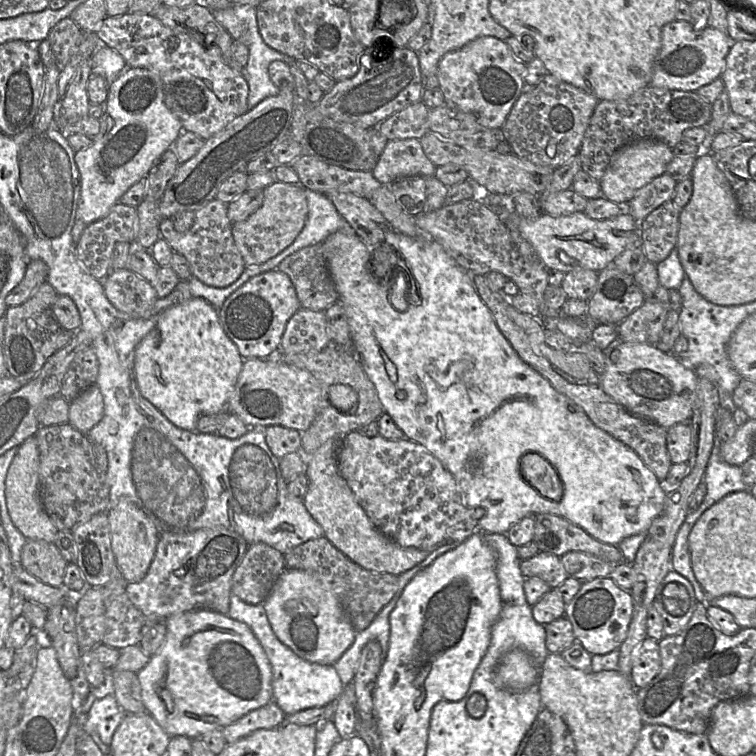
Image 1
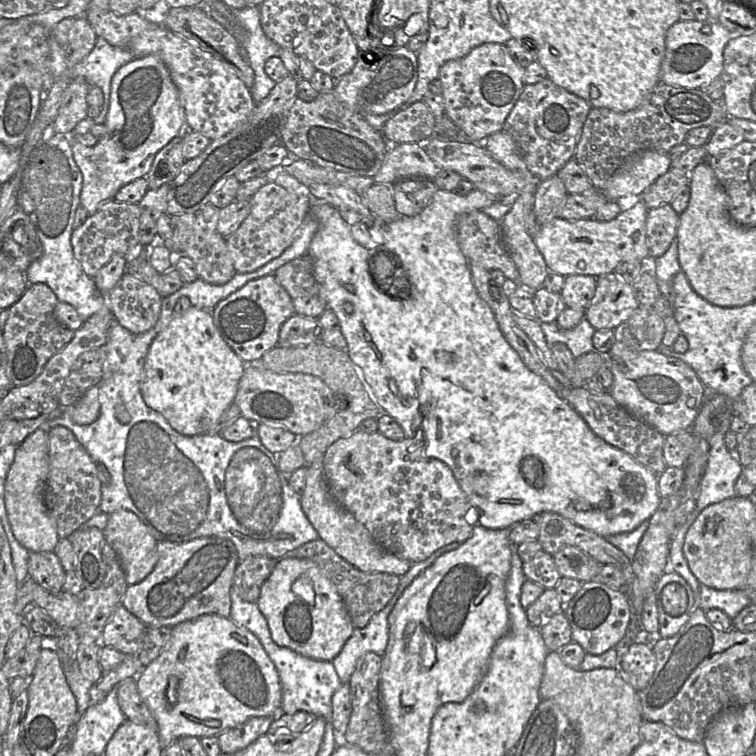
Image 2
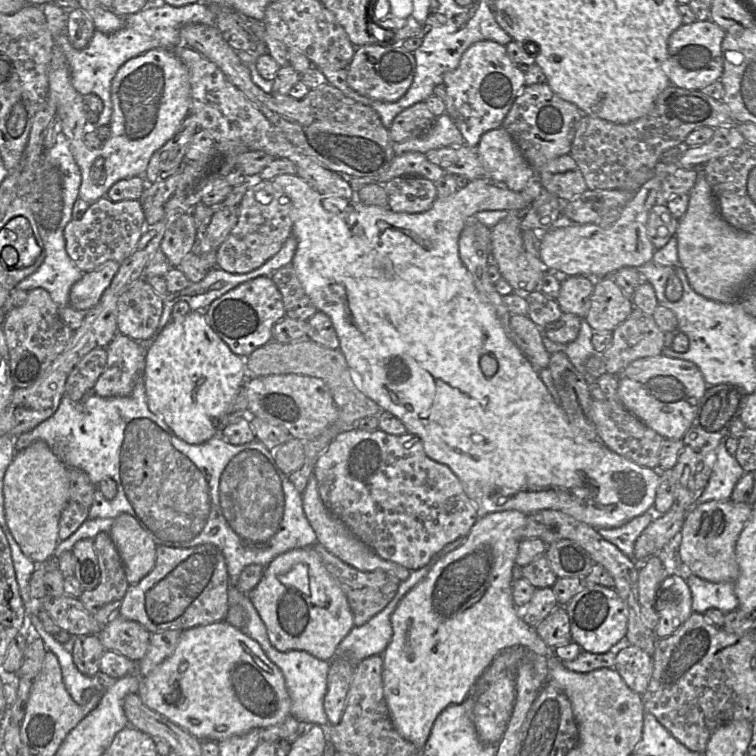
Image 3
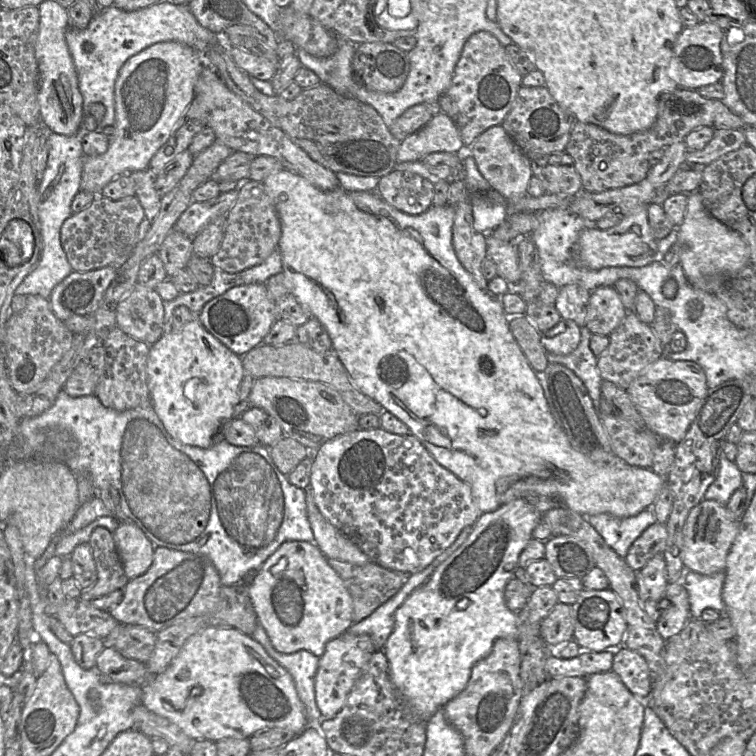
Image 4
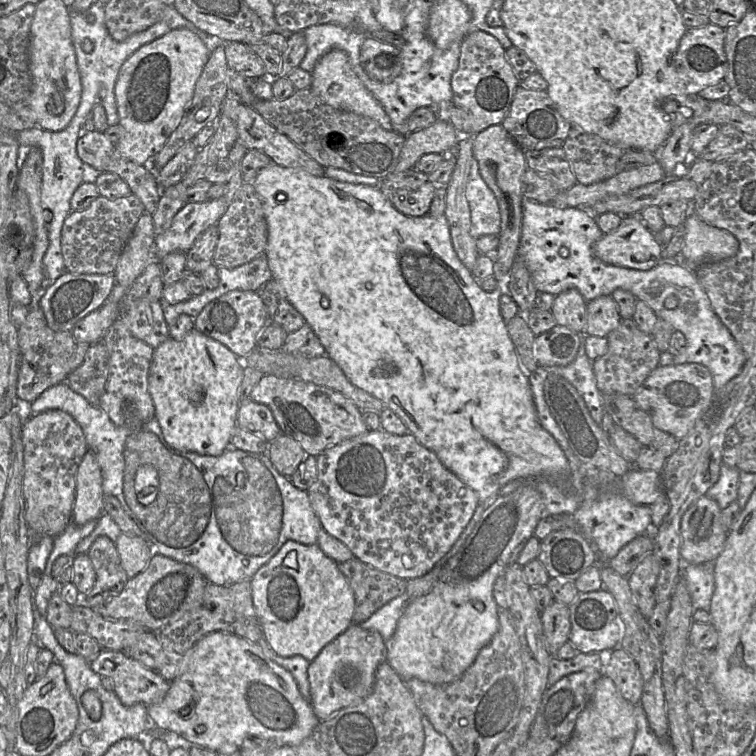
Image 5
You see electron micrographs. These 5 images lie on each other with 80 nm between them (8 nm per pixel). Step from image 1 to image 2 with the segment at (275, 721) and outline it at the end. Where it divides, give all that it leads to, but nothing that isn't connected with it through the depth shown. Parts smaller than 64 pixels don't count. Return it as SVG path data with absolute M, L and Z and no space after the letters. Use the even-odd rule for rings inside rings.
M251 717L242 725L222 732L219 735L221 752L233 754L243 750L266 734L274 719L275 717Z

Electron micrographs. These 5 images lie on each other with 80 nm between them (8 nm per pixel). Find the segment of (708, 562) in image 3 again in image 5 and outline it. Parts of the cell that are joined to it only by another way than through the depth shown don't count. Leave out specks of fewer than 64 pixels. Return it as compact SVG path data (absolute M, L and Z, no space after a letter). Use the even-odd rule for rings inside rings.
M705 495L681 519L680 556L684 565L714 562L723 551L728 530L721 523L721 508Z

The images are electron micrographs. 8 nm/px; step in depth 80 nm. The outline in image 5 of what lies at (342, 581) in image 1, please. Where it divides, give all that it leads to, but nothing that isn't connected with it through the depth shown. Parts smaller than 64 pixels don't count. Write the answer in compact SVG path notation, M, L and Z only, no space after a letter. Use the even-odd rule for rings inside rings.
M356 558L338 563L355 596L354 623L362 623L385 604L405 593L407 581Z

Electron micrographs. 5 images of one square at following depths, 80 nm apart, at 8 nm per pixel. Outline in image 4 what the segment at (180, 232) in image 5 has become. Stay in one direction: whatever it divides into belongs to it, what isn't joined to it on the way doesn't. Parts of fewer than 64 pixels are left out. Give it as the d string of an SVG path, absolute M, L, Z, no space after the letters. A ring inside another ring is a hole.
M238 189L221 193L219 196L204 202L192 202L181 214L174 229L193 238L215 218L226 215L238 197Z

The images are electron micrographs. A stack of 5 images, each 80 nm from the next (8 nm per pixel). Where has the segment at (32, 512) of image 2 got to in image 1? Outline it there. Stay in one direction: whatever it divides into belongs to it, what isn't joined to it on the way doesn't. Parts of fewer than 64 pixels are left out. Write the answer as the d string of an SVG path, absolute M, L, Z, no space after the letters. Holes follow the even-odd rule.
M35 435L18 447L9 466L5 481L5 499L13 524L27 540L54 543L58 529L45 512L39 496L39 450Z

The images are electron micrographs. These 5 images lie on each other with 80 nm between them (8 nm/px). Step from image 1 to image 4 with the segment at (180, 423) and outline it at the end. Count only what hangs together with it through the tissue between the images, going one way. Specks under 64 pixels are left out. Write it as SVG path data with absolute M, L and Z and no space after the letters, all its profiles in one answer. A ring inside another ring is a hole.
M194 314L194 318L184 325L182 330L175 332L166 330L161 338L150 346L148 361L147 361L147 386L150 393L152 406L157 416L163 423L167 432L177 441L190 446L195 446L203 449L209 449L218 444L224 439L224 431L226 426L234 419L234 408L238 401L239 388L241 382L246 374L242 365L242 359L239 355L235 354L224 344L222 344L216 337L214 337L197 318L198 315Z

